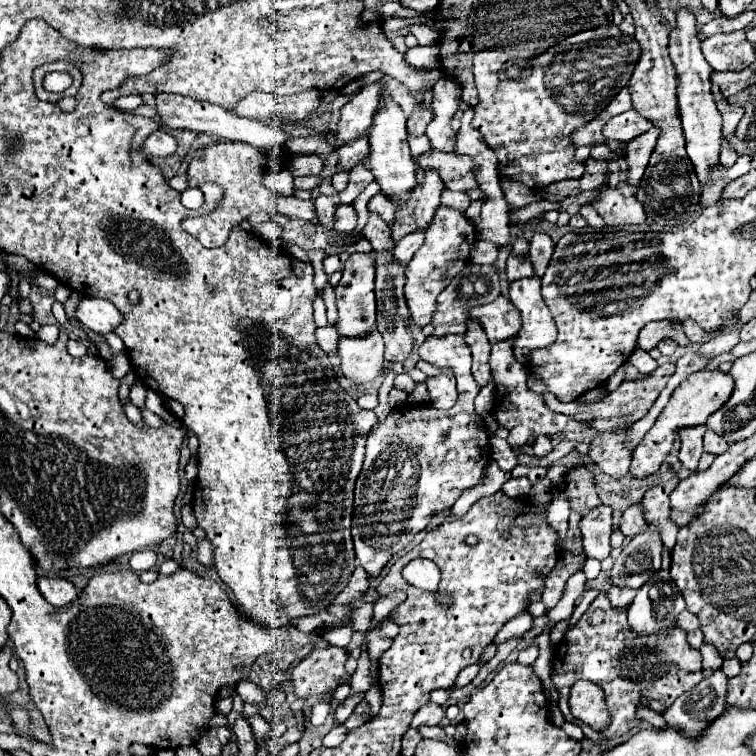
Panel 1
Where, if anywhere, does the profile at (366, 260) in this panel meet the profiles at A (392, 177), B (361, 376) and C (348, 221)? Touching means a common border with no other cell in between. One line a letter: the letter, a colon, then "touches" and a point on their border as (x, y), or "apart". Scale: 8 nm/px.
A: apart
B: touches (358, 338)
C: apart

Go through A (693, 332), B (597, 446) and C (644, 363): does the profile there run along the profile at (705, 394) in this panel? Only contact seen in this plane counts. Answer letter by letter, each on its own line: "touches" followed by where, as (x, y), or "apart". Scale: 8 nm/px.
A: apart
B: touches (631, 460)
C: apart

